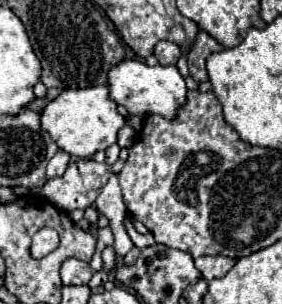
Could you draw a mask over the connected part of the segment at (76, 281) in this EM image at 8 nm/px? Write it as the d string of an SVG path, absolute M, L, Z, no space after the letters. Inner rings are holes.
M67 259L61 265L61 281L63 285L87 285L93 271L89 263L79 259Z

